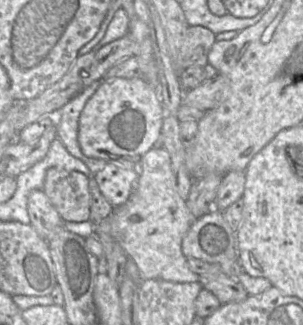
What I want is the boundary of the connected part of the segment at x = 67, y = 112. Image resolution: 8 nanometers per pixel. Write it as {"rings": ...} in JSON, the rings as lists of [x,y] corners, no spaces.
{"rings":[[[96,80],[83,91],[67,102],[56,115],[57,138],[61,140],[67,151],[84,162],[89,170],[95,174],[104,169],[107,162],[102,159],[87,157],[79,144],[80,115],[91,96],[101,85],[102,80]]]}

